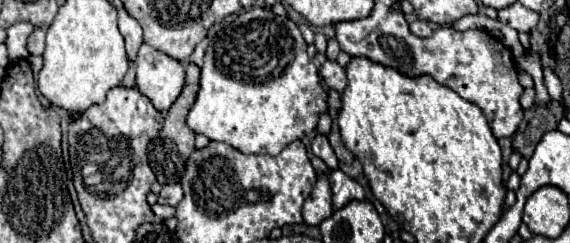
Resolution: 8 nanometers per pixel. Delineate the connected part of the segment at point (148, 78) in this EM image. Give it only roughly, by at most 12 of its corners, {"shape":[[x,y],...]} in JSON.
{"shape":[[142,44],[136,88],[166,114],[184,88],[184,64]]}

